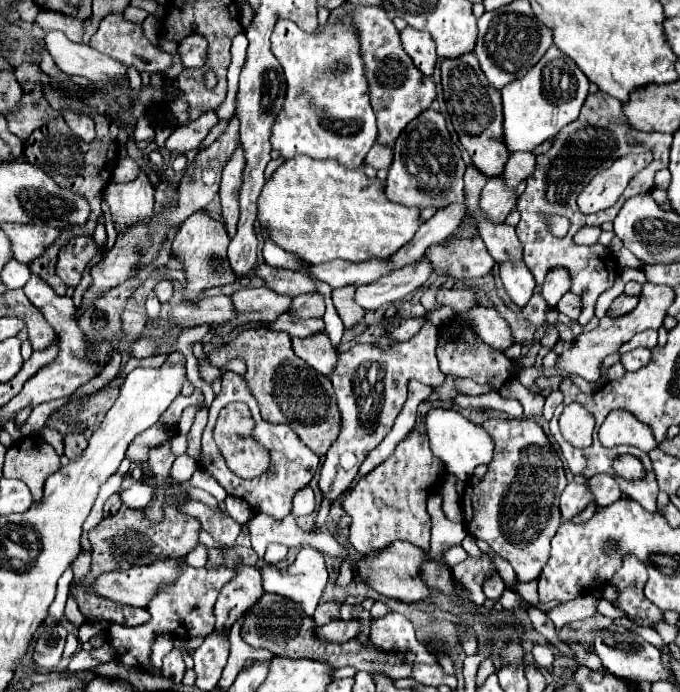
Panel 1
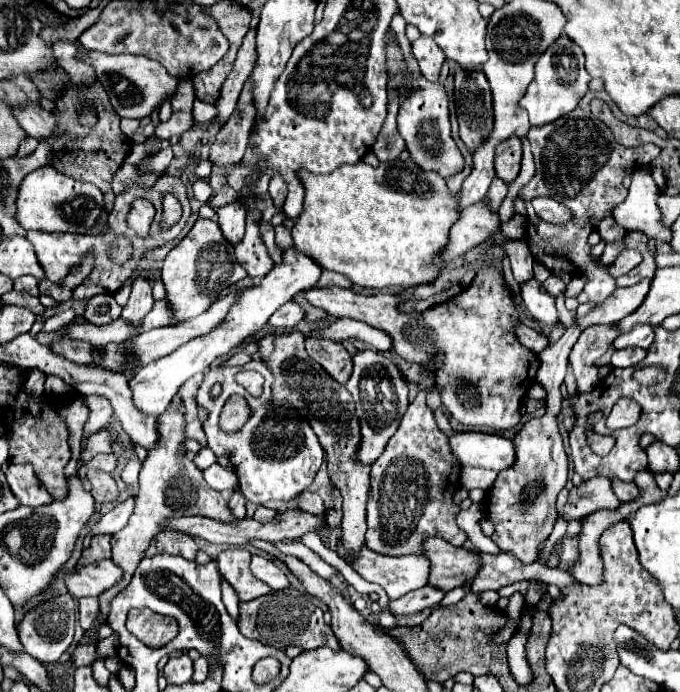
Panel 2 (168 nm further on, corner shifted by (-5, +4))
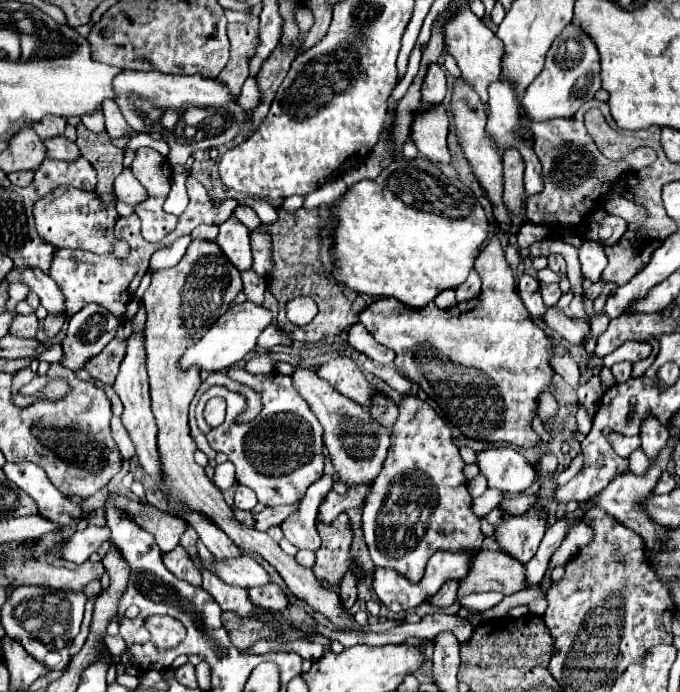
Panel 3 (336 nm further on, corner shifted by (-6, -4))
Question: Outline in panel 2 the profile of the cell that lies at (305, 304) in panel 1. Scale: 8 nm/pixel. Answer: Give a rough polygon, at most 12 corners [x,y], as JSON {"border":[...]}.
{"border":[[291,300],[269,318],[273,330],[293,330],[305,316]]}

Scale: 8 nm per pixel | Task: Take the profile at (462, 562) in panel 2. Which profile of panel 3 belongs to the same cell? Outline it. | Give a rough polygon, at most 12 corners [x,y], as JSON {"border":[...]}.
{"border":[[478,550],[458,580],[458,598],[472,592],[514,594],[524,566]]}

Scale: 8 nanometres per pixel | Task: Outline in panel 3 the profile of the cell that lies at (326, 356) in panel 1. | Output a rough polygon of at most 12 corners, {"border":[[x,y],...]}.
{"border":[[350,356],[316,372],[342,396],[370,402],[372,386]]}

